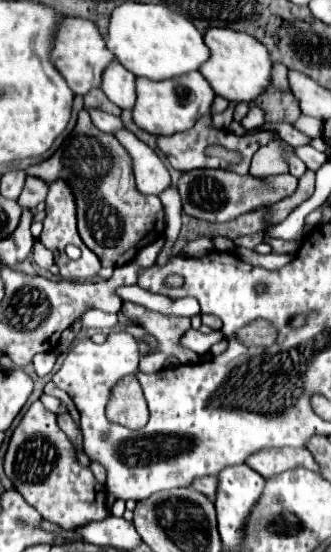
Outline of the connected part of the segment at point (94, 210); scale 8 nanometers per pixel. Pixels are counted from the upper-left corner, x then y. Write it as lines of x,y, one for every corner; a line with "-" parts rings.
81,110
71,136
45,162
29,166
27,176
45,180
47,184
63,178
71,188
77,204
77,228
87,248
99,258
101,266
125,266
137,252
155,242
165,232
163,206
157,196
145,196
135,188
131,158
113,134
105,134
93,126
89,112

